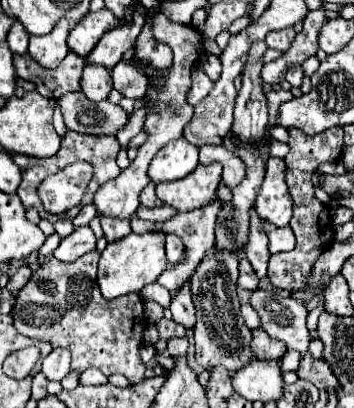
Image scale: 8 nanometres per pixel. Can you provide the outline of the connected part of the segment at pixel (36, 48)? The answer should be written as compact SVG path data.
M60 18L50 34L46 34L46 36L30 36L28 54L40 66L46 66L46 68L58 66L66 58L66 54L70 52L68 44L66 44L68 32L70 32L68 20Z

